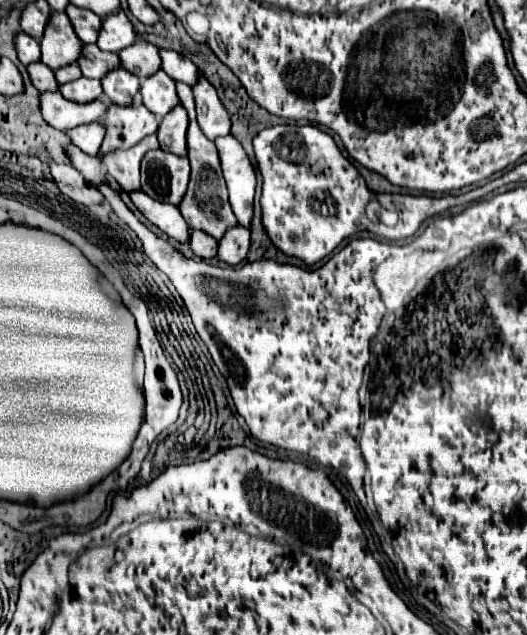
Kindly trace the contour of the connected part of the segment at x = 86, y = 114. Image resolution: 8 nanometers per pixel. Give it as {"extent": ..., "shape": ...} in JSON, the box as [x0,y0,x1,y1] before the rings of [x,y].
{"extent":[41,91,107,131],"shape":[[[59,91],[43,93],[41,111],[43,111],[43,119],[51,127],[67,131],[77,125],[99,121],[107,113],[107,101],[95,99],[91,103],[75,103],[75,101],[63,99]]]}

